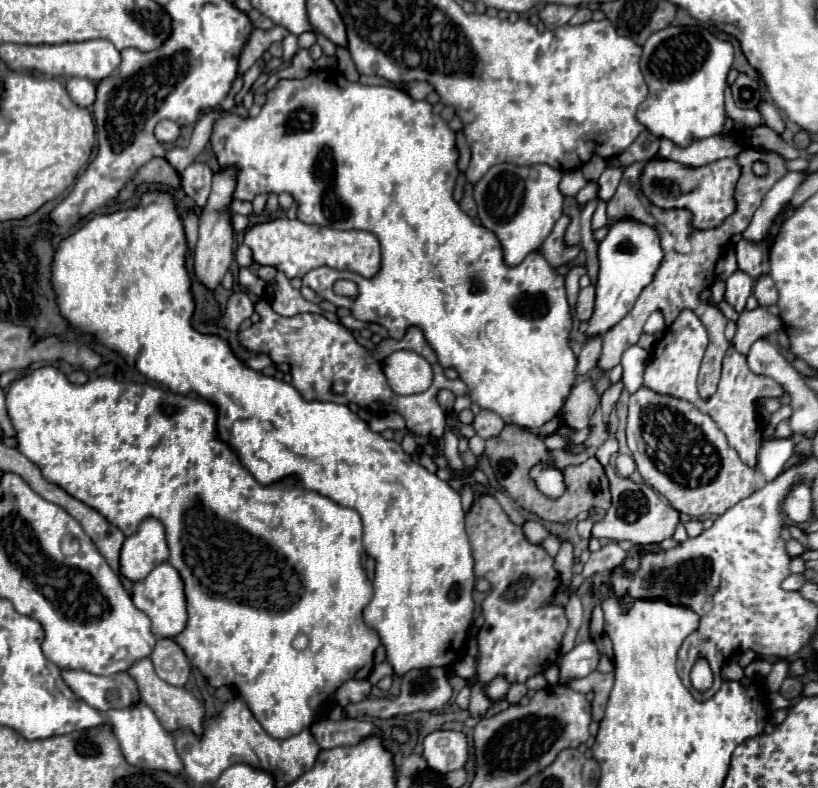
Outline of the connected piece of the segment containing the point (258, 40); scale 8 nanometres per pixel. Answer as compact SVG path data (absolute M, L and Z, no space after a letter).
M274 26L270 30L258 30L254 28L242 54L240 54L240 66L238 66L238 72L244 74L258 58L262 58L262 52L272 44L272 42L278 42L282 40L284 36L288 34L286 28L280 28L280 26Z

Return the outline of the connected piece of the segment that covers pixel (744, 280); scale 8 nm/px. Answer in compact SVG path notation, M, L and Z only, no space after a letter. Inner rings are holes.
M734 272L728 280L726 280L726 294L724 300L736 308L736 312L742 312L746 306L748 296L752 294L752 286L754 280L746 274L746 272Z

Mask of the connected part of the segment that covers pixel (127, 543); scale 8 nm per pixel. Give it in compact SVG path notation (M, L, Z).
M146 518L138 530L128 536L122 544L120 550L120 574L128 580L142 580L144 576L148 576L148 572L152 572L152 568L156 568L156 564L162 564L168 560L168 546L166 546L166 536L164 536L164 526L160 520L156 518Z

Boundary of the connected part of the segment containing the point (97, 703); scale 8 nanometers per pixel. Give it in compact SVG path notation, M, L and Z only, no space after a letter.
M66 668L62 670L62 678L80 700L100 712L106 712L110 708L126 708L140 702L136 682L132 676L128 676L128 672L96 676L84 670Z

